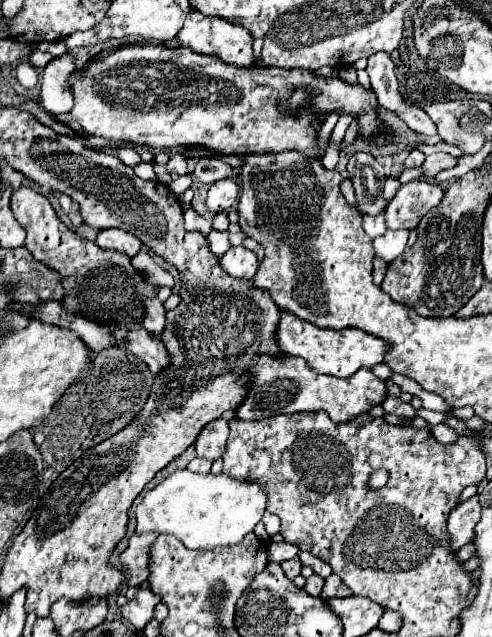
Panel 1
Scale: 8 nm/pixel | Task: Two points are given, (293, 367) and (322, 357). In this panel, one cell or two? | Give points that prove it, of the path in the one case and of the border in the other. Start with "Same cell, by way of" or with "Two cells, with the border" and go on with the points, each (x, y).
Two cells, with the border (282, 354), (303, 358), (312, 370), (320, 374), (337, 376), (343, 379), (350, 379), (350, 376), (353, 376), (362, 368), (371, 369)

